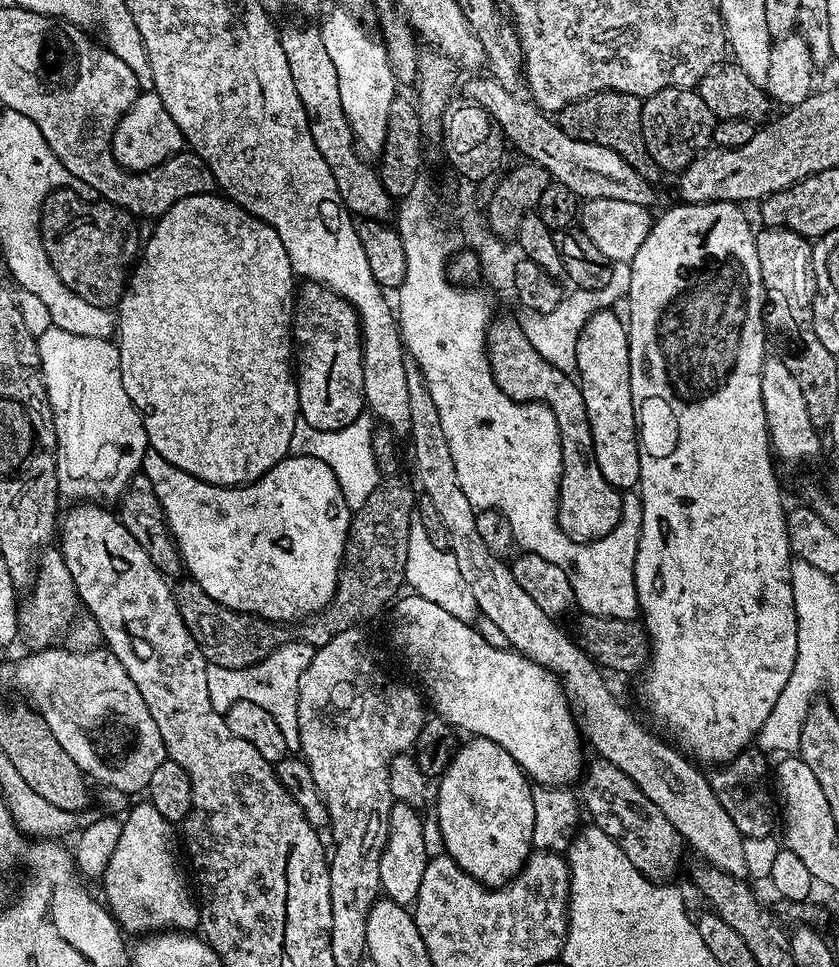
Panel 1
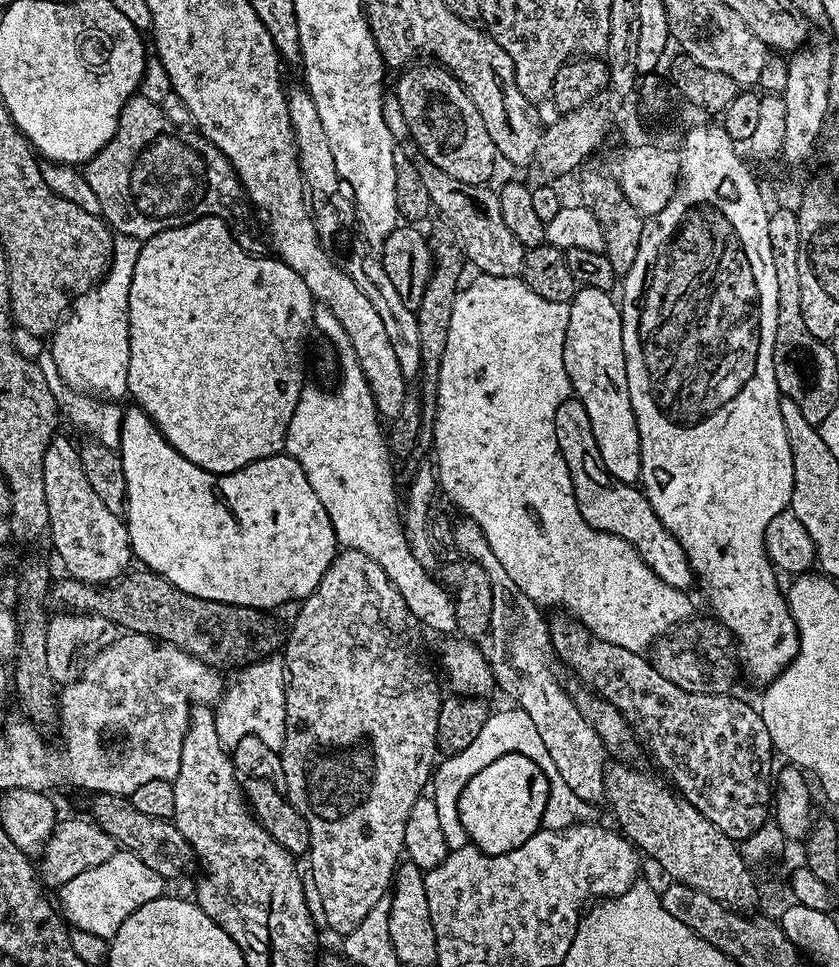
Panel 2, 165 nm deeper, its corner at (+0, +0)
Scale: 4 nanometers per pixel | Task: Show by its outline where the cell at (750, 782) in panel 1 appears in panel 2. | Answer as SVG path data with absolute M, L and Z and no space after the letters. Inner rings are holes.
M560 615L564 616L548 620L553 653L559 659L561 656L576 671L577 678L589 684L585 685L593 693L609 700L627 718L635 739L643 747L645 744L652 751L653 758L668 771L679 795L691 802L703 816L710 818L722 834L737 842L750 838L770 819L770 805L774 800L774 749L770 730L766 730L759 711L744 700L731 700L728 694L707 696L682 690L682 686L674 686L670 678L662 678L647 655L606 642L571 615Z

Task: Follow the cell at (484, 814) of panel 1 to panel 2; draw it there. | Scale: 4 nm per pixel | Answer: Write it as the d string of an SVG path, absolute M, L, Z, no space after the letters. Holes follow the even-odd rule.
M511 752L490 762L490 766L486 766L486 770L478 770L478 774L474 774L474 778L470 778L470 782L466 782L466 790L462 790L458 802L458 814L462 818L462 826L466 826L469 841L491 856L506 854L510 850L522 846L522 842L526 842L534 833L541 831L548 787L548 778L543 770L535 765L529 757L522 756L518 752Z

